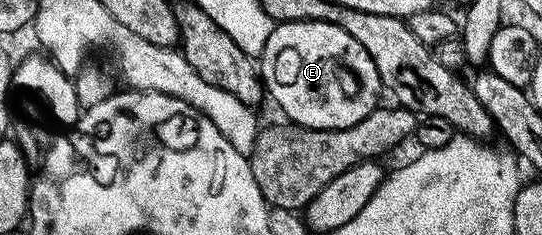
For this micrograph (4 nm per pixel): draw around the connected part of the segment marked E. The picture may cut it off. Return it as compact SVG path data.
M300 20L287 22L274 27L271 38L267 38L267 46L259 53L259 71L266 93L290 116L294 125L303 128L346 128L355 126L373 109L378 107L377 91L382 91L383 85L375 70L375 62L371 62L371 54L334 24L318 20Z

